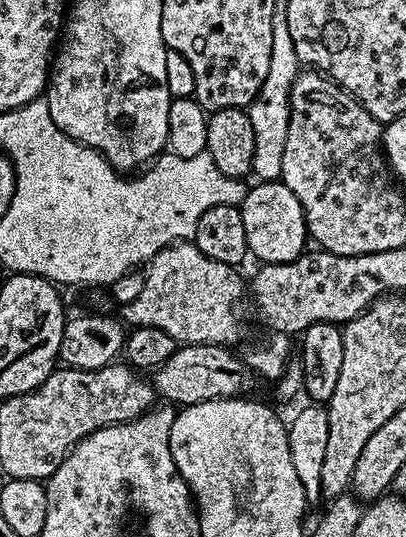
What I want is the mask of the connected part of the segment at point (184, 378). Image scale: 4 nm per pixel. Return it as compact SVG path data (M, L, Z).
M186 343L178 346L177 352L163 365L152 372L153 390L161 395L166 404L190 407L203 401L216 399L235 399L248 396L259 384L259 376L252 371L236 354L232 355L228 346L191 345Z

